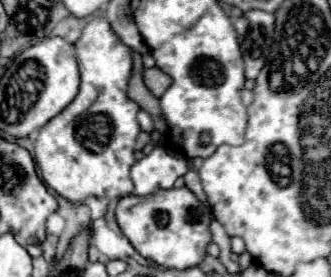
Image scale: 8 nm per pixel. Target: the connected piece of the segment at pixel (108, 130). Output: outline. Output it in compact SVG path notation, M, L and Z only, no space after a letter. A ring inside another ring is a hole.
M91 20L83 36L75 42L77 62L81 72L81 86L73 102L39 128L35 138L35 162L41 170L43 182L73 204L85 202L87 196L121 198L133 192L129 168L135 164L135 140L141 132L137 122L139 104L127 98L127 82L131 72L131 50L115 36L107 20Z

